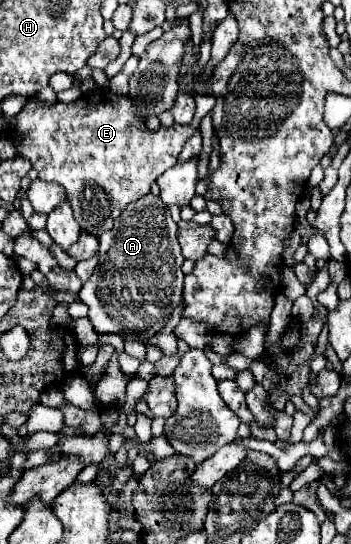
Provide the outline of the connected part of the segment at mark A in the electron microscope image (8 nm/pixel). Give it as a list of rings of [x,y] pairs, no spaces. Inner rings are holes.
[[[153,194],[133,202],[113,224],[111,230],[103,232],[99,238],[99,264],[91,278],[83,284],[79,300],[89,306],[89,320],[97,332],[119,332],[125,338],[149,340],[155,336],[169,320],[175,306],[181,302],[183,292],[183,254],[177,242],[177,224],[171,220],[169,210],[157,210],[159,202]]]

